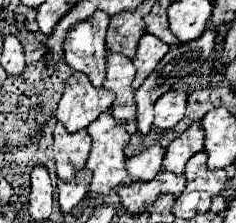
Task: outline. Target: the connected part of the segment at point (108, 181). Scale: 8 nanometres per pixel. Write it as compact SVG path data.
M104 111L86 129L88 129L90 137L92 137L92 151L90 151L90 157L88 157L88 163L86 163L86 167L92 169L92 173L94 173L92 183L90 183L90 191L92 193L104 193L106 195L112 187L130 185L132 179L130 179L130 173L124 167L124 163L126 163L124 147L126 147L130 135L136 131L136 127L130 125L130 123L116 123L114 117L112 117L112 113L110 111Z

